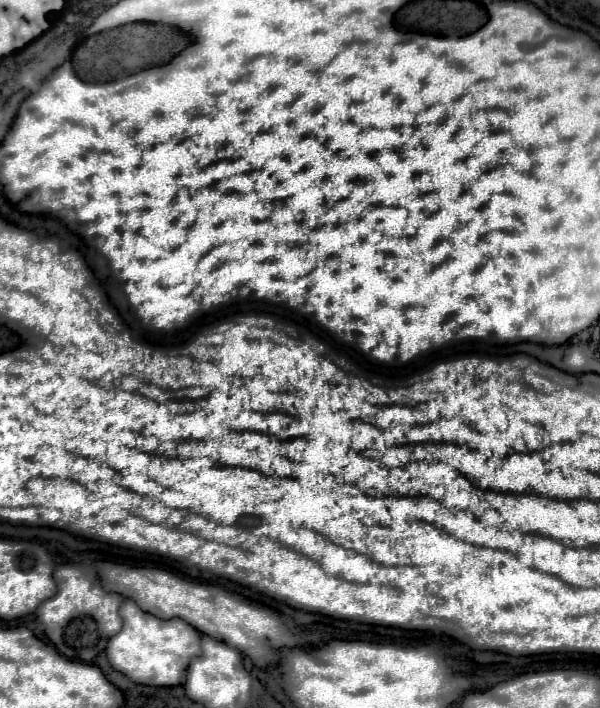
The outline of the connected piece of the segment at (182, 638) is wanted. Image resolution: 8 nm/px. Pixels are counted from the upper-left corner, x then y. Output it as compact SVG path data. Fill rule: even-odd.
M126 599L120 605L120 617L124 607L124 625L108 641L106 657L112 669L124 673L130 681L150 687L176 687L192 657L200 655L200 633L188 627L182 619L158 619L144 613L136 603Z

